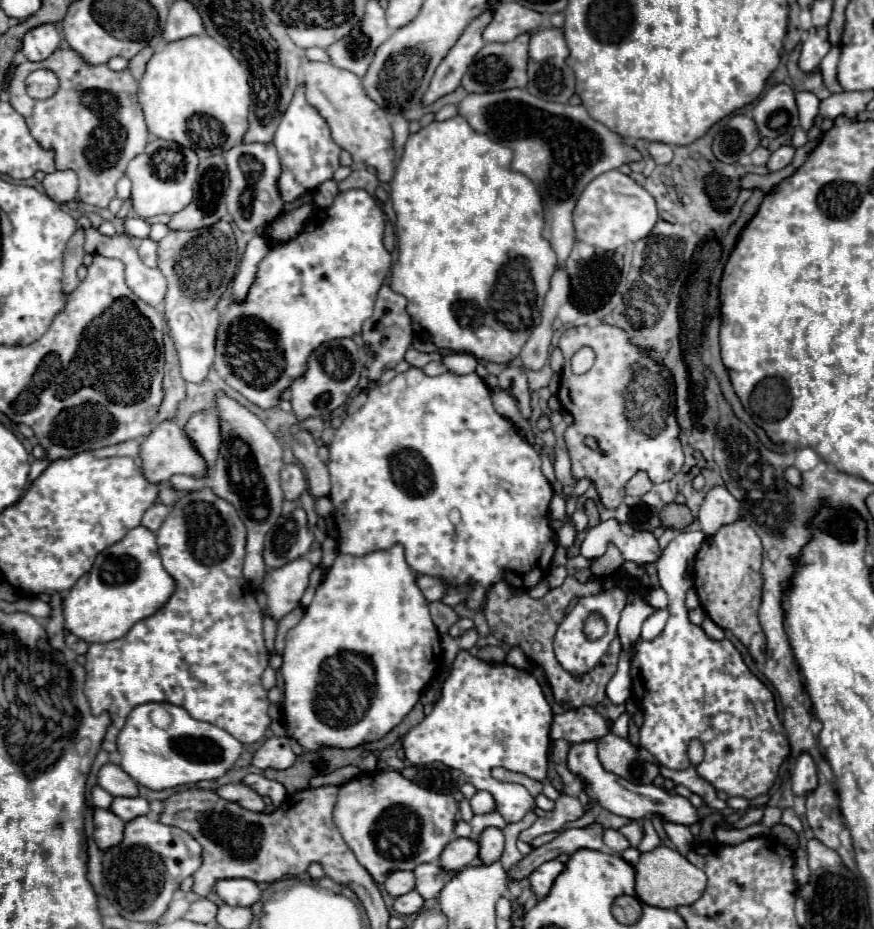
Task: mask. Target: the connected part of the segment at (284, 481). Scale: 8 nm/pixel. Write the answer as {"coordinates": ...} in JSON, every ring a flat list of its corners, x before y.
{"coordinates":[[283,468,281,470,281,490,283,498,297,502,301,494,307,490,307,480,301,468]]}

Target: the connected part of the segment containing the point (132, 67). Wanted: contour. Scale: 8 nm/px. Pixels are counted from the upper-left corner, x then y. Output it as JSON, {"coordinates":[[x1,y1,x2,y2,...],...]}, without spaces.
{"coordinates":[[143,48,137,56,133,56,131,60,129,60,129,74,135,78,135,80,141,80,141,76,143,76,143,72,145,72,145,64,147,64,147,60,153,56,153,48]]}

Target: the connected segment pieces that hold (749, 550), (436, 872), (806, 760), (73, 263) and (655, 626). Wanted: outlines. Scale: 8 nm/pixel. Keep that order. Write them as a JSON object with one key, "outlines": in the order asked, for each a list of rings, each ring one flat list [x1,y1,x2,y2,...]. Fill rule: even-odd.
{"outlines":[[[739,520,721,528,715,536,705,538,693,564,693,586,707,616,733,632,743,642,755,662,765,662,765,634,761,632,757,608,761,606,761,540]],[[431,862,431,864,419,864,415,870,415,890,425,898,425,900,431,900,435,898,441,888,445,886,445,882,449,880,449,874,443,872,437,862]],[[801,752,795,768,793,768,793,792,799,796,807,796,817,786,817,770,815,762,807,752]],[[69,246,65,252,65,262,63,262,63,290,69,294,73,288,77,288,79,278,77,278,77,268,83,262,85,252,79,246]],[[659,609,652,616,649,616,642,625,640,639,652,640,662,632,665,624,669,618,669,612,667,609],[665,611,665,612,659,612]]]}

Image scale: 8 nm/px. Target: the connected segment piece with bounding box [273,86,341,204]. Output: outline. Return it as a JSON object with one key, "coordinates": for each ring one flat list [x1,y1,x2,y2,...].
{"coordinates":[[297,86,297,92,275,132,273,144,281,158,281,176,277,180,277,188,281,192,281,200,287,204,319,188,325,180,331,180,335,170,341,166,339,164,341,148,333,144,329,124,325,124,325,118,317,112,317,108,313,108,305,100,305,86]]}

